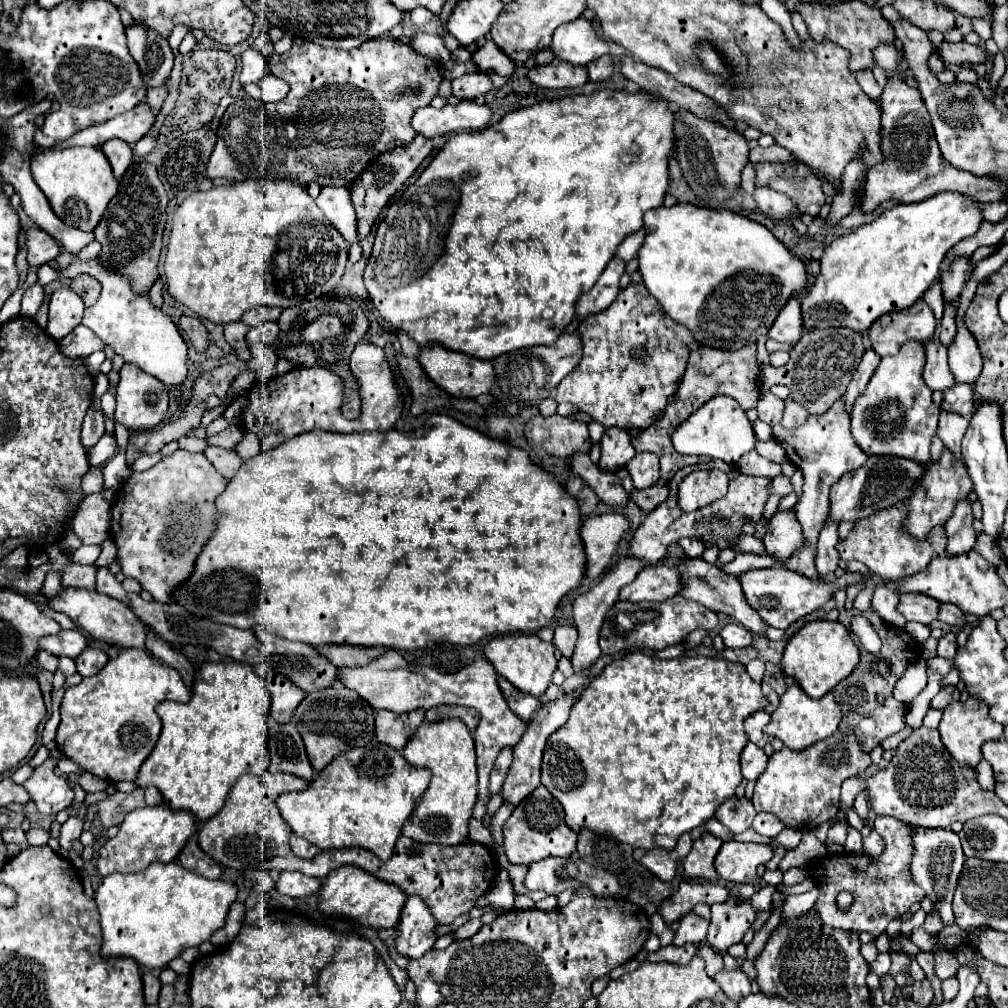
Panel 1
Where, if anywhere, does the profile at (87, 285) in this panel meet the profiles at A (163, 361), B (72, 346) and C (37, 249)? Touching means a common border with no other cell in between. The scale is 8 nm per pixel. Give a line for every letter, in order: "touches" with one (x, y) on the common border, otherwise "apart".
A: touches (97, 281)
B: apart
C: apart

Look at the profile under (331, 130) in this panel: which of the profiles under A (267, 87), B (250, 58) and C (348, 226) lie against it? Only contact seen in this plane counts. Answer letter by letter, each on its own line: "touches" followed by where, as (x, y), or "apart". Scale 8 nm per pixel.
A: touches (268, 102)
B: touches (269, 66)
C: touches (335, 186)

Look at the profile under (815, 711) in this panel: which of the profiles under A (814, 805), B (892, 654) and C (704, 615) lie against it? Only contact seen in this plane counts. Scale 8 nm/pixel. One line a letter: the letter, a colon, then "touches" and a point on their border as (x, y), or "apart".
A: touches (810, 745)
B: touches (839, 709)
C: apart

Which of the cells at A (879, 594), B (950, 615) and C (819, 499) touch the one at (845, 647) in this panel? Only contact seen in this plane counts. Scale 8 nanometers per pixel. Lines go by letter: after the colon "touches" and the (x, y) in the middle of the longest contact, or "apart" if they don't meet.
A: apart
B: apart
C: apart

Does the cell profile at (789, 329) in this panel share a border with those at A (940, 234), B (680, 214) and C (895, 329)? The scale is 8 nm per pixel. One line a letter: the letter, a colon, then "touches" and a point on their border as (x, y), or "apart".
A: touches (801, 314)
B: touches (780, 309)
C: apart

